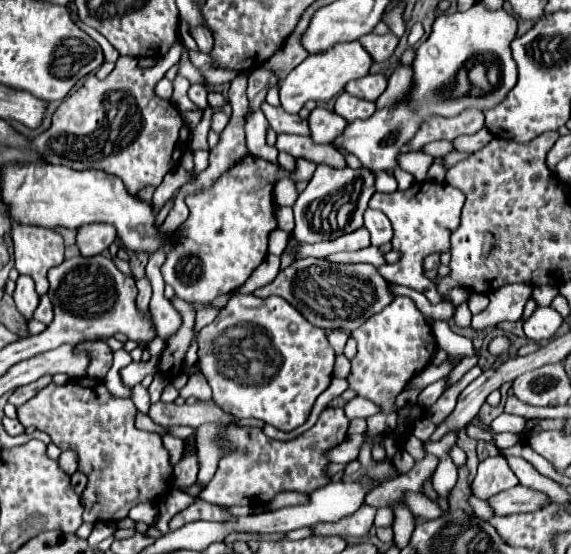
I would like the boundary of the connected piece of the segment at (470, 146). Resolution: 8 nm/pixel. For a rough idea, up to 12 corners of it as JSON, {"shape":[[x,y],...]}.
{"shape":[[486,128],[472,136],[456,138],[458,152],[476,152],[492,136]]}

